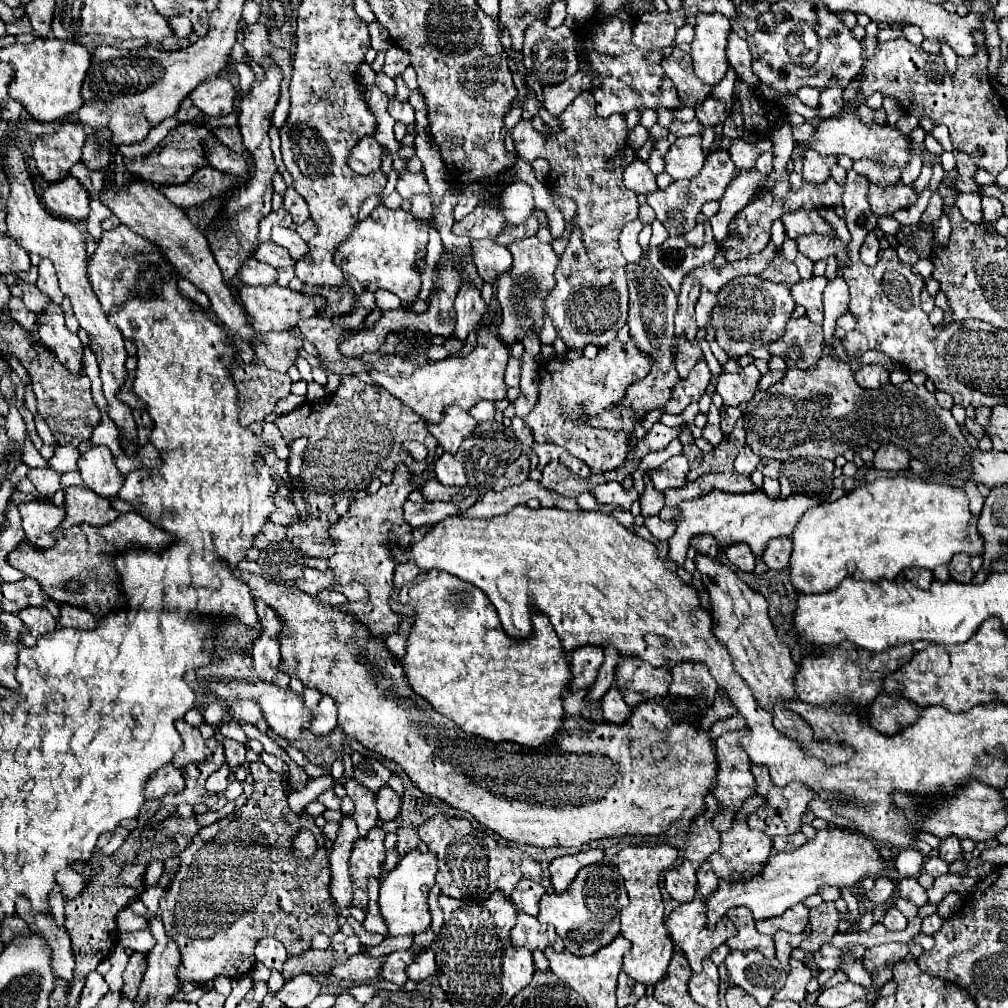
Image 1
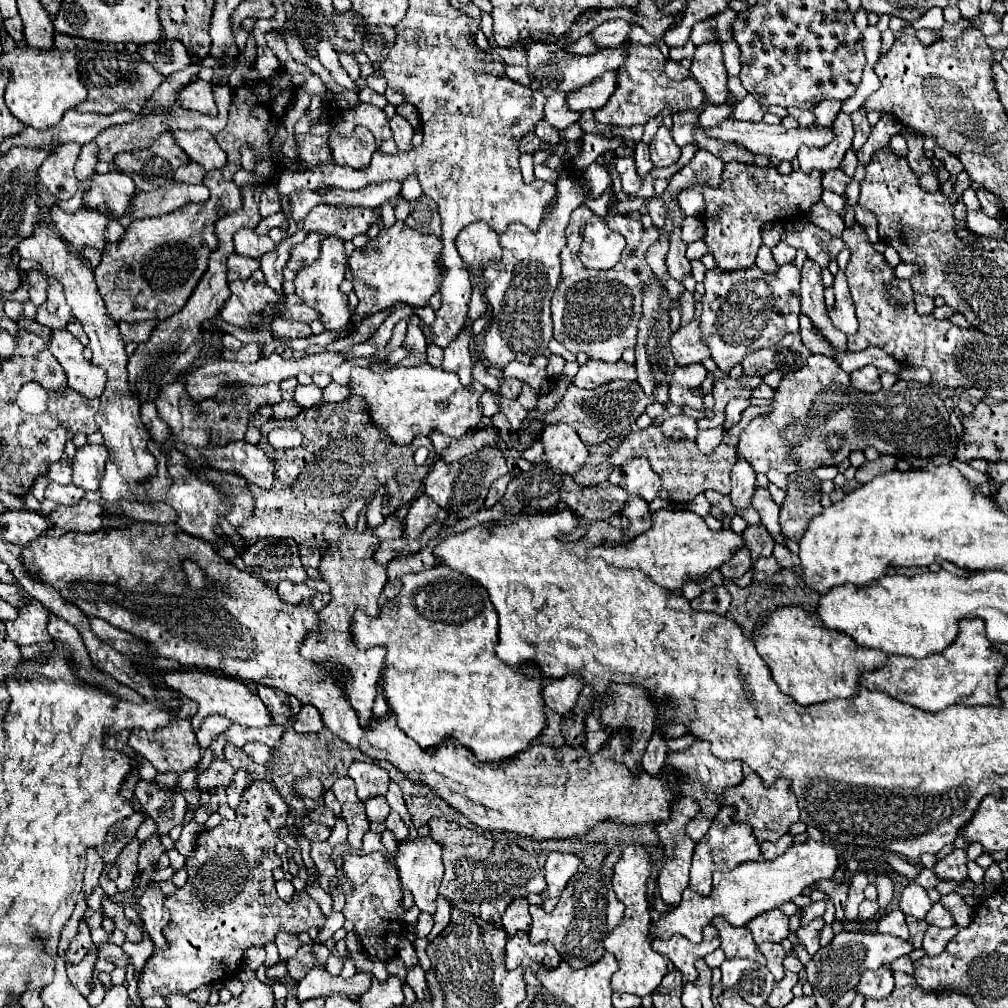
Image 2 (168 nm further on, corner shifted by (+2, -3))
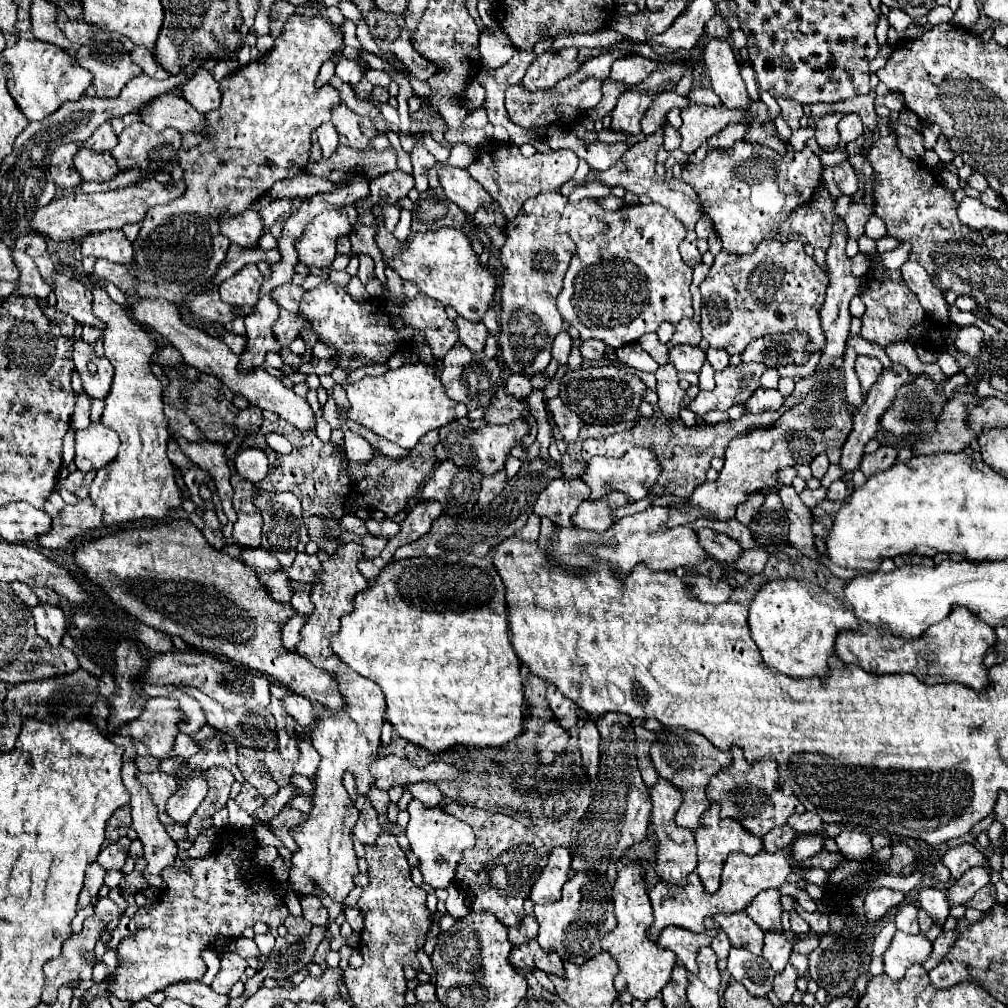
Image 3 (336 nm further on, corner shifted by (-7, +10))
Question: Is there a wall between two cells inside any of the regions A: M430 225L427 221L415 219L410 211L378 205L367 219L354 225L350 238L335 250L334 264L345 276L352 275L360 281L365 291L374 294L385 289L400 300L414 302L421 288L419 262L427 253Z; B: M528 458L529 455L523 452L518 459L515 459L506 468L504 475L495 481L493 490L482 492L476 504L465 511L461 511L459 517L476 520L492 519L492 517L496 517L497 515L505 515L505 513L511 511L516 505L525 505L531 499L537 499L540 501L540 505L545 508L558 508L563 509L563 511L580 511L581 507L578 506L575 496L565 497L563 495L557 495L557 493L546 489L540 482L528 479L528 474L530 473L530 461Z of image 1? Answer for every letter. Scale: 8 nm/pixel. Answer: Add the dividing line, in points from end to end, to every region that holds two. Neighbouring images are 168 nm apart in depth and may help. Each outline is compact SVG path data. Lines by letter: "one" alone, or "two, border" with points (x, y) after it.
A: one
B: two, border (527, 479), (499, 491), (492, 490)

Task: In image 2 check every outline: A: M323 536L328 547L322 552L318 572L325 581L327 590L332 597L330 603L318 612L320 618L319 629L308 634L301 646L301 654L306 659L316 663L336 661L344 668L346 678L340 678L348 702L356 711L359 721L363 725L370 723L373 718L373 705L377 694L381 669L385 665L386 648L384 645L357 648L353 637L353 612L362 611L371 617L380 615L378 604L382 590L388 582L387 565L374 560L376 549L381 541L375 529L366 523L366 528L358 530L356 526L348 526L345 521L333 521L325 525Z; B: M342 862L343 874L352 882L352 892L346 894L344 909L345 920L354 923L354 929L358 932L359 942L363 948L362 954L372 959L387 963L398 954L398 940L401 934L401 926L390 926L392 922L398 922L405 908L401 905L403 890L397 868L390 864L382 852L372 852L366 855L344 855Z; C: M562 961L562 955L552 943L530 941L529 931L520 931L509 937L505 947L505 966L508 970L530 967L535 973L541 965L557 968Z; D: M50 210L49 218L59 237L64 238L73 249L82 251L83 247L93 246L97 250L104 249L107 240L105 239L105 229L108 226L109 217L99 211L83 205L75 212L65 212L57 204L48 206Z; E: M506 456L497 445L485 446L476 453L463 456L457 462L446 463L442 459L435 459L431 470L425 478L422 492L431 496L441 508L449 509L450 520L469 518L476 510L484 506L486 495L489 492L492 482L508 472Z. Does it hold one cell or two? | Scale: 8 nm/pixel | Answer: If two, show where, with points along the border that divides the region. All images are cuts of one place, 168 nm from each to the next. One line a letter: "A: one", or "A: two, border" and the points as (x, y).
A: one
B: one
C: one
D: one
E: one

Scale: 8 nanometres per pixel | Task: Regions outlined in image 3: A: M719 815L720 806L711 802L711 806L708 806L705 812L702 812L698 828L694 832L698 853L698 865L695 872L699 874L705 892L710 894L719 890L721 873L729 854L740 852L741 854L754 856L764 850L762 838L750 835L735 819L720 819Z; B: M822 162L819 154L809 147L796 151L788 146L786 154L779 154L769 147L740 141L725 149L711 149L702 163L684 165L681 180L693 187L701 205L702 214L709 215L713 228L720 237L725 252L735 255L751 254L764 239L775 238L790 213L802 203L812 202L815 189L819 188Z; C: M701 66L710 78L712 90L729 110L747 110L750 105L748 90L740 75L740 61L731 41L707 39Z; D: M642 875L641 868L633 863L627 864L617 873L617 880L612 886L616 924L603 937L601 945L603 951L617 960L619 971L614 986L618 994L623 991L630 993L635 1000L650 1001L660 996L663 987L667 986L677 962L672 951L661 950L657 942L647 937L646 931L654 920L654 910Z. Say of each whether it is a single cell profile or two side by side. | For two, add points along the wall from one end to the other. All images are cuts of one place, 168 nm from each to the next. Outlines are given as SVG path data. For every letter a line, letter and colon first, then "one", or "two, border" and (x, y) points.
A: one
B: one
C: one
D: one

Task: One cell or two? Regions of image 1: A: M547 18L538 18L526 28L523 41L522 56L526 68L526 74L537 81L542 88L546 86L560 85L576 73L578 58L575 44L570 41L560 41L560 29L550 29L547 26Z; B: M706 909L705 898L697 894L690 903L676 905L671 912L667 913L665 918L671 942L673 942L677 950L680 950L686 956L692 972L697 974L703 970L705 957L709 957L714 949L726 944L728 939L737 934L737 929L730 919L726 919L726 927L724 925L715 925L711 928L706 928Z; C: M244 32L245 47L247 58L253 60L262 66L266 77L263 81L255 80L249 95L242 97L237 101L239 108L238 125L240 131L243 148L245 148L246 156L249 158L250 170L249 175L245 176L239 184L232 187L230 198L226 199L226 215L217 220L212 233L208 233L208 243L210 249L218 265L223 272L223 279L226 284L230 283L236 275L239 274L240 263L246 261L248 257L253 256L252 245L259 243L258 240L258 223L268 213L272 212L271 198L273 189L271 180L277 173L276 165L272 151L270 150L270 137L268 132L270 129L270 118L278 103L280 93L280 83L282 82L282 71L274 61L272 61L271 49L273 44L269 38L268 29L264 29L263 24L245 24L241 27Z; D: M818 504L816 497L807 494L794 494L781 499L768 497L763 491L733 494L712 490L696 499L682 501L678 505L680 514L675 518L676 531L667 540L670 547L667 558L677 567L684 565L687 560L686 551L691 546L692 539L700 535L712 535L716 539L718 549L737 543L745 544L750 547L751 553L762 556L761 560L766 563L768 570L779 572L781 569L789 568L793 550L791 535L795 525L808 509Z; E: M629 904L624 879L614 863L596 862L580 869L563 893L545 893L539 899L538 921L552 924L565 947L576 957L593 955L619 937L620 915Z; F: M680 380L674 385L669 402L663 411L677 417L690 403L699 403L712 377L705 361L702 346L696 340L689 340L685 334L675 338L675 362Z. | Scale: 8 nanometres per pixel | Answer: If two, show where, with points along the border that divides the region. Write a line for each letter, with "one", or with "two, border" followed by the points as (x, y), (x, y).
A: one
B: one
C: one
D: two, border (790, 538), (787, 536), (772, 538), (767, 543), (762, 555)
E: one
F: two, border (704, 360), (700, 360), (686, 376), (680, 378)

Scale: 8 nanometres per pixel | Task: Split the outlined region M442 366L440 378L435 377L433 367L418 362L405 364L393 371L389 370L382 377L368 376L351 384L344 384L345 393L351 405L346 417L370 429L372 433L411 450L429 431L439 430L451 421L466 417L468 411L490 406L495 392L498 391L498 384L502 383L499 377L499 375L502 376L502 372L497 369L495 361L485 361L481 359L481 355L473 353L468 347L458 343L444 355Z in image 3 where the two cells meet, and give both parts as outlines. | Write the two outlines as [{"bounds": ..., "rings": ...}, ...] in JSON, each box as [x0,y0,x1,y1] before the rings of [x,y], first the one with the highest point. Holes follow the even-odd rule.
[{"bounds":[440,343,502,411],"rings":[[[458,343],[444,355],[442,366],[440,380],[449,399],[465,405],[468,411],[490,406],[495,392],[498,391],[498,384],[502,383],[502,379],[499,377],[499,375],[502,376],[502,372],[497,369],[495,361],[485,361],[485,359],[481,359],[481,355],[473,353],[468,347]]]},{"bounds":[344,362,468,450],"rings":[[[420,362],[389,370],[382,377],[368,376],[344,384],[344,390],[351,405],[346,417],[407,450],[416,447],[429,431],[439,430],[468,413],[465,405],[447,397],[433,367]]]}]

